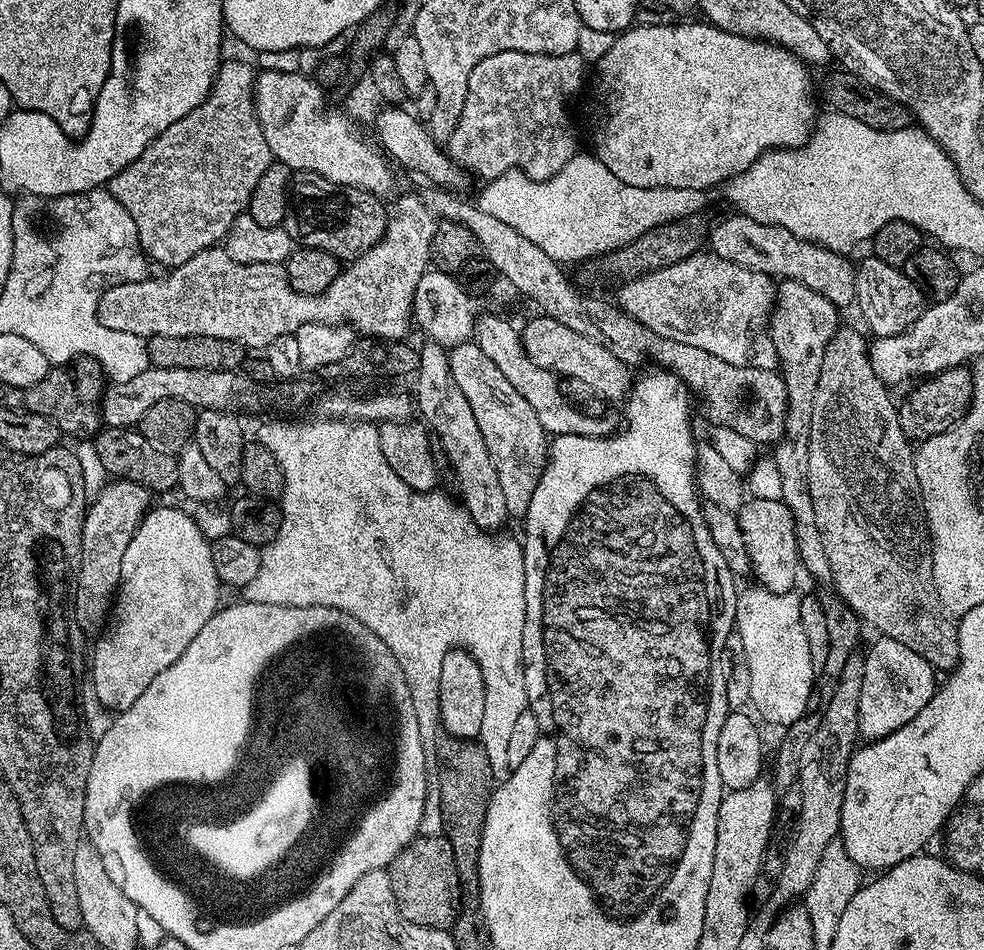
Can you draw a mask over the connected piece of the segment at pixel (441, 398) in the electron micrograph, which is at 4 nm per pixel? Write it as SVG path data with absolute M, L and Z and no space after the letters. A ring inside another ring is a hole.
M428 342L425 345L425 348L423 346L419 349L420 368L414 375L415 407L424 415L423 423L430 429L442 456L444 451L444 456L456 475L456 484L460 487L459 499L468 511L469 518L485 530L500 528L504 520L509 519L509 514L502 486L498 486L498 470L494 470L486 442L482 442L482 430L478 430L478 422L474 422L474 412L466 402L466 394L462 394L458 382L454 382L454 374L450 374L448 352L440 344Z

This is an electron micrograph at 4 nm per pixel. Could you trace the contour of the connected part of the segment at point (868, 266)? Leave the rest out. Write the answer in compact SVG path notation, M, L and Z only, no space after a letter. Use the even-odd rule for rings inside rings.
M871 254L861 264L855 265L856 270L856 298L855 307L860 307L860 312L864 315L866 323L872 327L872 336L893 336L912 325L920 313L926 307L924 293L897 265L882 262L878 257Z

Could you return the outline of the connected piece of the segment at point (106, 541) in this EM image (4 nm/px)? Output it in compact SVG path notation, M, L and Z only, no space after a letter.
M113 479L108 483L112 484L106 485L97 496L95 493L85 511L82 526L82 554L80 570L76 573L74 607L78 626L88 638L103 633L110 619L116 590L120 587L122 558L126 558L126 546L130 546L130 538L134 538L137 526L150 508L148 489L129 480Z

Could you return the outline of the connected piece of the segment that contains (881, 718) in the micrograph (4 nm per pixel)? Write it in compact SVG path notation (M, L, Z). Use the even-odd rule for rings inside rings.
M887 638L873 646L864 656L864 677L860 699L860 736L865 741L881 740L894 730L906 726L936 693L937 673L914 650Z

